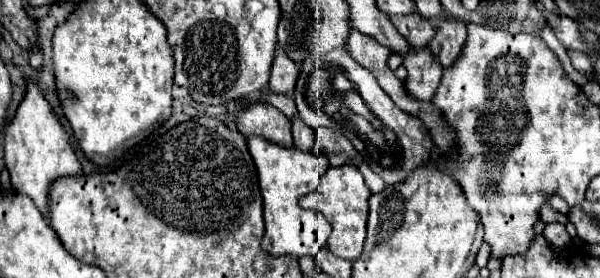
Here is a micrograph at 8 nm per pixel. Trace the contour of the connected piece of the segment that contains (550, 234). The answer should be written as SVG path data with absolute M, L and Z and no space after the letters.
M547 223L547 225L545 225L545 231L543 231L543 237L545 237L549 243L559 245L559 247L567 247L567 245L571 243L571 237L567 235L563 223Z

